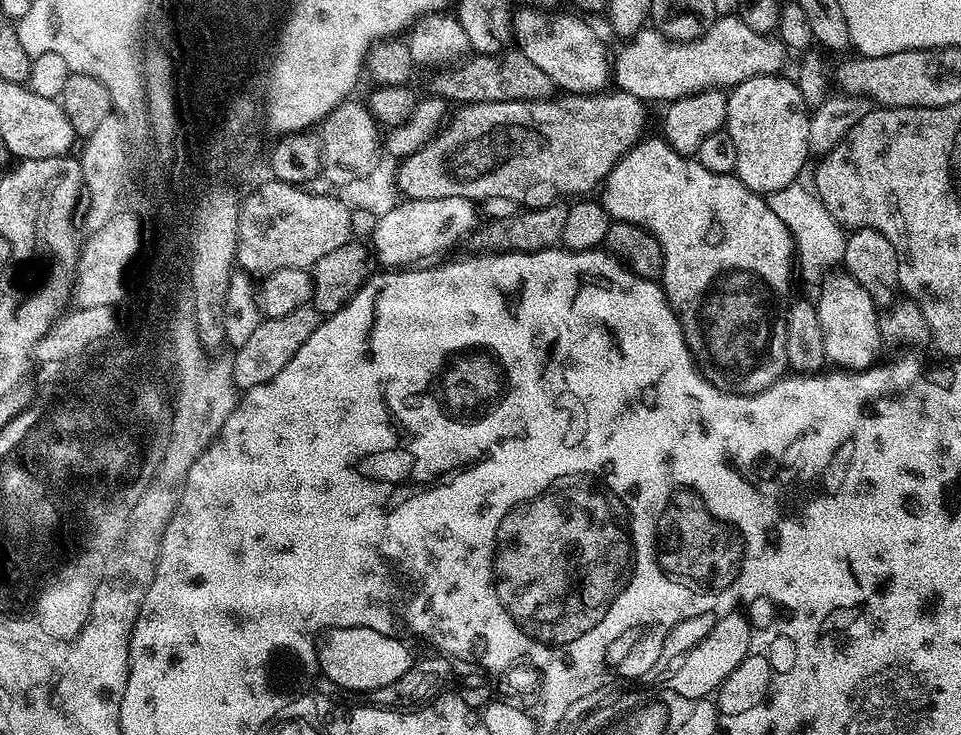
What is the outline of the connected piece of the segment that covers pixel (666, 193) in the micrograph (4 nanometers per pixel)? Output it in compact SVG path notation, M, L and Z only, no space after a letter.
M641 139L621 156L603 181L598 199L613 221L642 226L658 242L664 259L658 280L684 332L684 342L697 371L720 392L758 394L789 371L786 324L793 299L792 272L794 276L790 230L770 210L767 199L750 191L734 174L710 174L706 166L691 156L678 154L664 139L648 139Z

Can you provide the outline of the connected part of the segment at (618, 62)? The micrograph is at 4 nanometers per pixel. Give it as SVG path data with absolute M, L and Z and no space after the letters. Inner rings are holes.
M721 15L710 26L710 30L699 40L687 42L675 42L667 40L655 30L642 30L637 36L629 39L628 44L620 52L620 57L614 60L614 84L621 92L634 94L634 98L651 102L651 100L664 100L671 102L680 100L683 96L689 96L695 92L707 92L709 90L731 90L737 84L746 82L746 78L755 76L774 76L785 71L784 56L786 49L779 38L762 36L754 33L748 26L735 15Z

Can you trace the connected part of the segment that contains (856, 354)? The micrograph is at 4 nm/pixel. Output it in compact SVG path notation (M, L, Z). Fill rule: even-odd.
M832 274L819 285L820 297L814 303L822 334L826 338L828 364L845 372L862 372L881 359L880 316L878 306L859 280L849 274Z

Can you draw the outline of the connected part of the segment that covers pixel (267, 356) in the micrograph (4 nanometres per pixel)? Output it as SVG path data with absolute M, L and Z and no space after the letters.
M311 304L290 314L282 314L282 318L261 319L258 330L254 330L254 334L250 334L250 338L246 338L246 342L242 342L242 346L234 352L232 376L237 389L247 390L273 380L278 370L282 370L282 366L286 366L286 362L290 362L290 358L302 350L302 342L306 342L306 338L318 330L321 319L320 311Z

